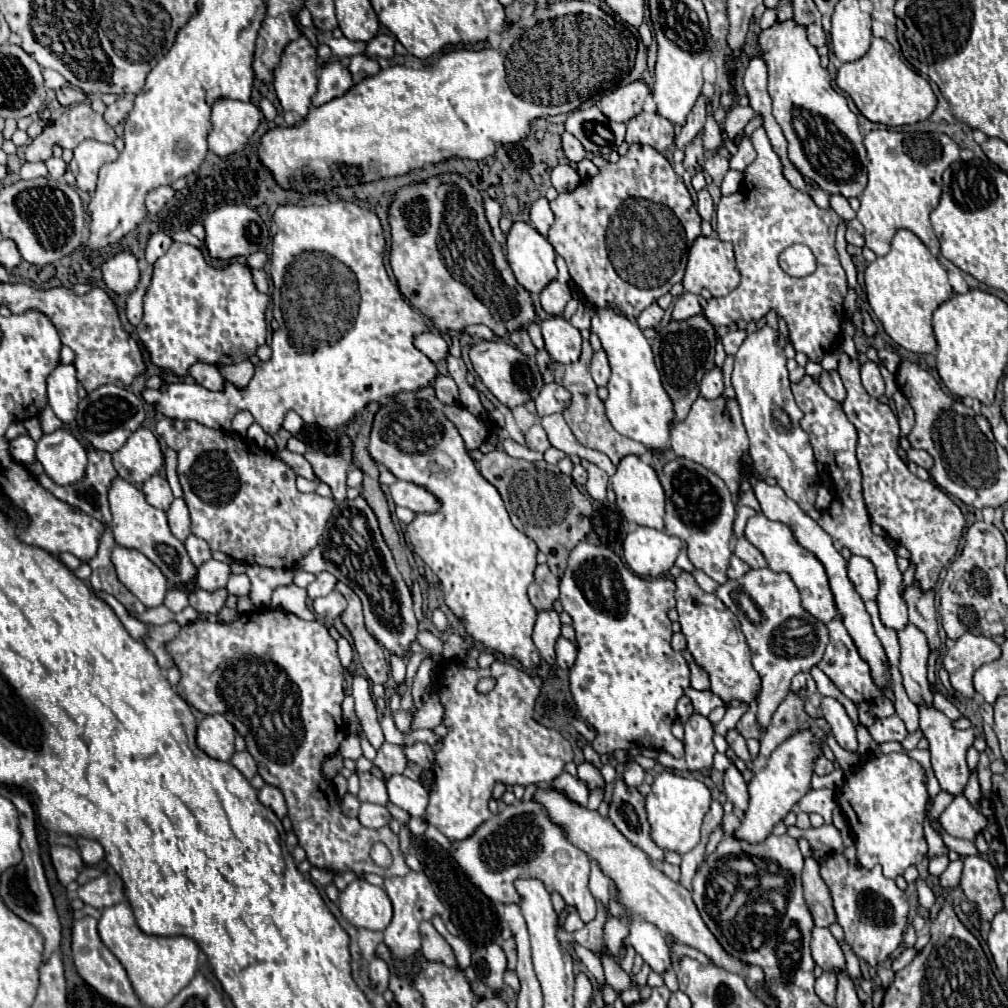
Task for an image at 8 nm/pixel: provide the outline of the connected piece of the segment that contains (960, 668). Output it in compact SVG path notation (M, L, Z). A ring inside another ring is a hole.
M966 632L960 636L952 648L946 650L944 670L950 676L950 684L966 698L974 698L976 690L972 686L974 672L996 658L1001 658L1002 644L998 645L992 638L974 636Z

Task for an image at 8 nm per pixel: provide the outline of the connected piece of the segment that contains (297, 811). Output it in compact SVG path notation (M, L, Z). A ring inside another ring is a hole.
M274 608L242 614L230 624L194 622L182 626L180 636L168 644L168 652L172 654L182 674L176 688L178 694L186 696L186 702L204 715L222 714L244 736L246 748L254 756L258 774L264 778L264 782L282 790L294 832L300 840L300 846L306 850L312 866L332 872L374 872L382 878L408 874L410 868L404 862L400 844L396 846L398 838L390 830L390 826L370 830L364 828L358 820L344 816L338 806L338 796L332 782L322 776L324 758L336 754L342 740L346 738L340 708L344 700L344 668L336 654L336 640L330 636L328 628L322 622L308 622L298 618L296 614ZM376 842L384 842L390 848L394 856L394 864L390 868L380 868L372 862L370 846Z

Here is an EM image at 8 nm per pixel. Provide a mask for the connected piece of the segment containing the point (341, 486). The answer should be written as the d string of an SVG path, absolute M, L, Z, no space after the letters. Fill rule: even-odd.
M346 432L338 436L338 450L334 454L306 452L306 460L312 464L320 482L332 488L336 500L346 500L346 474L352 468L352 442Z

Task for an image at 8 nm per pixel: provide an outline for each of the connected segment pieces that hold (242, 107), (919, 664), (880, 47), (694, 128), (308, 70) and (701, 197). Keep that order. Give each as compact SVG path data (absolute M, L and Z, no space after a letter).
M218 100L212 108L214 130L208 136L210 152L228 158L240 152L262 120L262 112L252 102Z
M908 622L902 630L898 630L900 642L900 674L904 688L912 702L916 704L932 704L932 692L926 680L926 662L930 654L926 634Z
M874 38L870 50L860 60L842 64L836 76L836 84L854 100L858 110L868 120L884 126L904 126L922 122L936 108L936 96L928 80L908 68L892 48L892 44L884 38Z
M700 96L698 102L694 104L692 112L688 114L686 124L682 126L682 132L680 132L678 138L676 138L676 148L684 150L684 148L696 138L696 134L702 132L704 120L706 120L706 102L704 102L704 96Z
M306 36L290 42L284 48L280 66L274 72L274 88L284 112L292 110L302 120L310 110L310 100L318 86L316 48L310 46Z
M700 190L698 192L698 202L696 202L696 208L698 208L698 214L702 220L710 222L712 218L712 212L714 212L714 204L712 204L712 198L708 194L708 190Z

